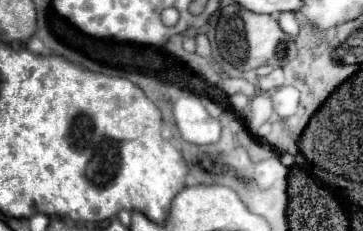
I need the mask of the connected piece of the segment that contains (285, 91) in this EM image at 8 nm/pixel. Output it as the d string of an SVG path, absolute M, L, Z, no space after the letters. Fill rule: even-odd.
M281 86L277 88L277 92L271 96L273 100L273 108L281 118L289 118L295 114L297 106L299 106L299 90L293 86Z

